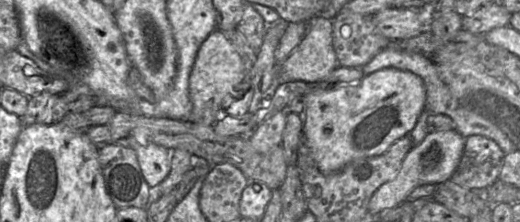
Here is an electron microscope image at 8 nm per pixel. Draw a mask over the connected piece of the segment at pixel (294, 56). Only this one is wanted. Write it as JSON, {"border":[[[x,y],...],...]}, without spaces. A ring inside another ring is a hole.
{"border":[[[316,16],[309,20],[308,31],[300,45],[277,66],[279,85],[291,81],[322,81],[337,66],[338,61],[332,44],[332,19]]]}

